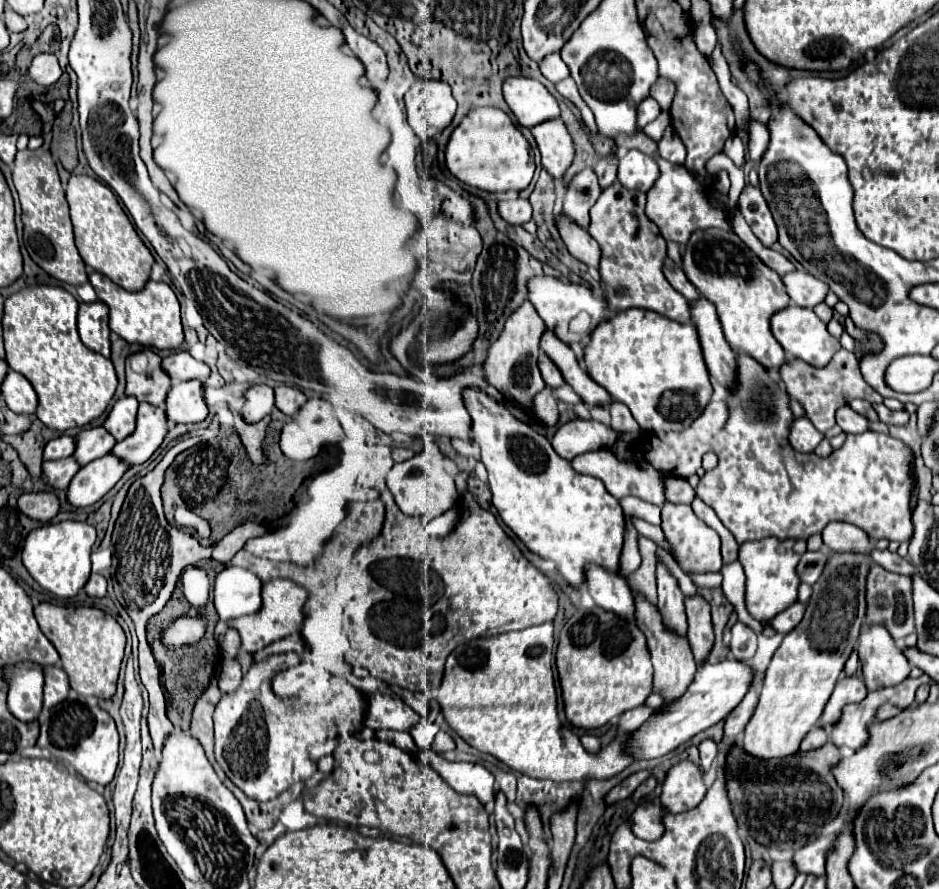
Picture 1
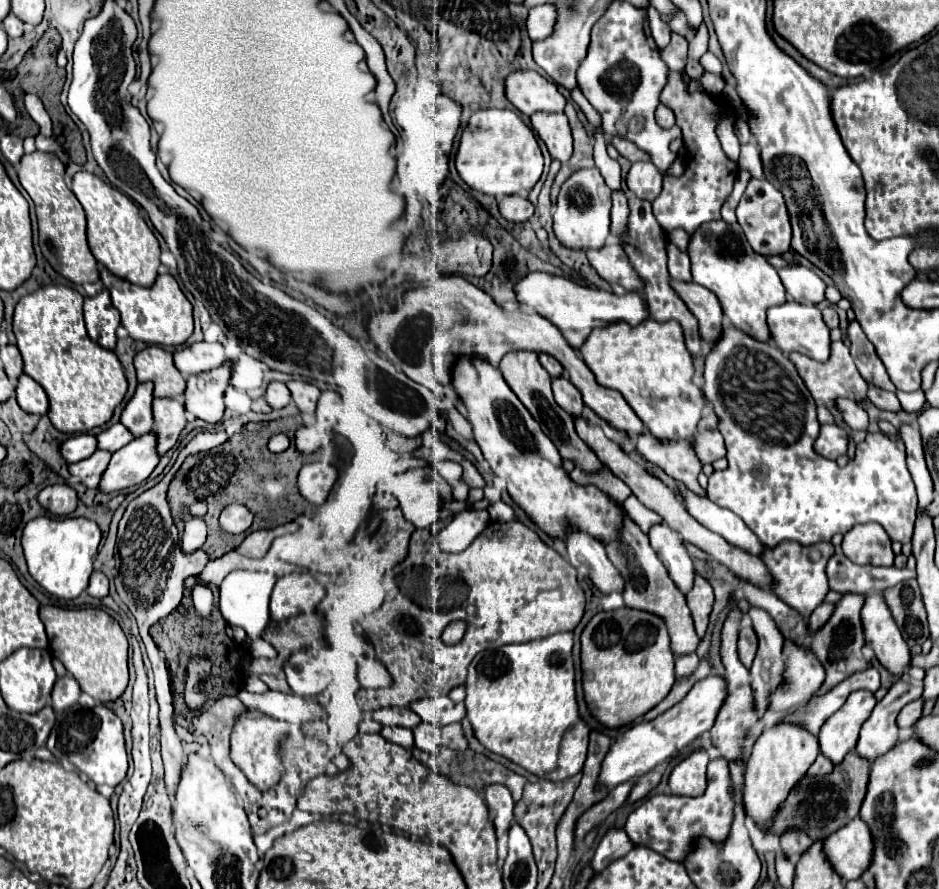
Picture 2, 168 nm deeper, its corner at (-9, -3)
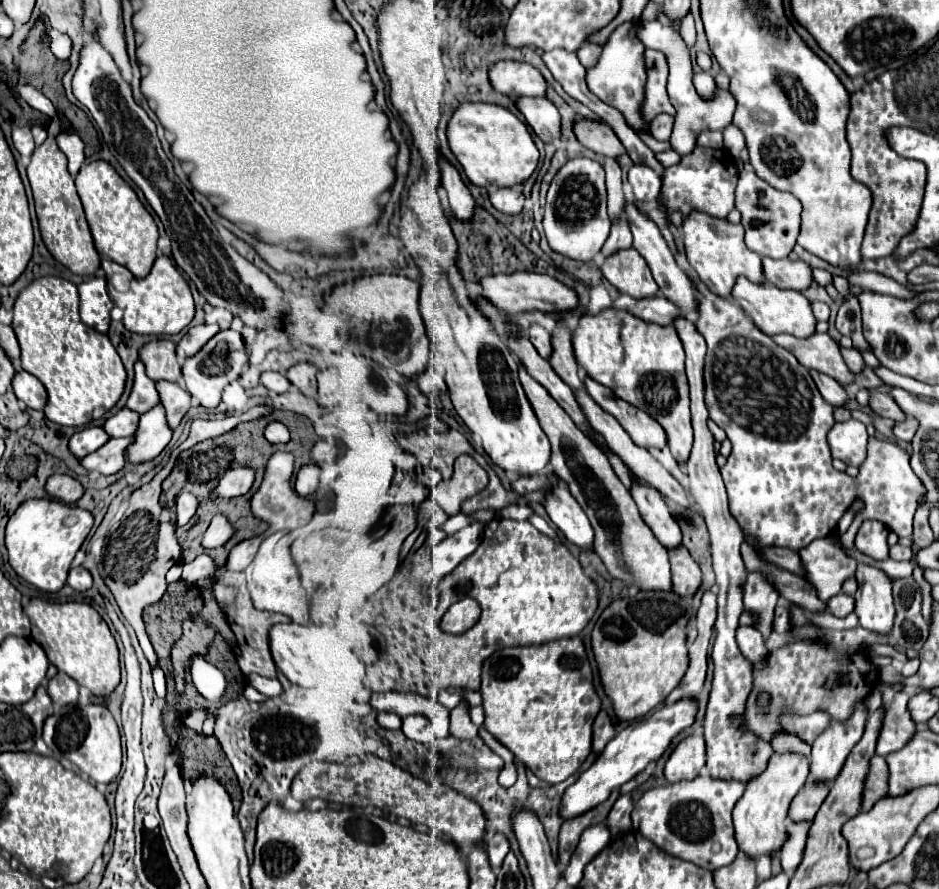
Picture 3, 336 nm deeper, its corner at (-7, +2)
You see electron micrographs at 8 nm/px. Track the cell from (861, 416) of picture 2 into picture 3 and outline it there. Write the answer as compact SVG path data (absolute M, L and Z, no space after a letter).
M811 371L811 377L819 389L819 393L823 395L823 399L831 405L831 407L845 407L847 401L849 401L849 395L847 391L831 377L823 375L823 373L817 373L817 371Z

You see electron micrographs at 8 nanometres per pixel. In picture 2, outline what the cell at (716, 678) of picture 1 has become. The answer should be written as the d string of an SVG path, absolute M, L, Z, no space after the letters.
M711 674L707 680L701 680L699 684L695 684L691 688L691 692L681 702L677 702L673 708L669 708L667 712L663 712L655 720L637 722L635 726L631 726L609 748L609 752L607 752L607 756L601 764L601 774L599 774L599 780L597 780L597 788L599 790L613 790L621 782L633 780L633 778L653 770L659 762L667 760L673 752L687 746L701 732L711 730L711 726L715 722L715 716L717 716L723 700L725 700L725 696L727 696L725 682L719 676Z

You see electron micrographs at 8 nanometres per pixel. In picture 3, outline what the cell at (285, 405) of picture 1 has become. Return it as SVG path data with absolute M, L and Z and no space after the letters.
M297 363L295 367L291 367L287 371L287 379L305 395L305 397L311 397L315 399L317 397L317 379L315 379L315 373L317 369L309 363Z

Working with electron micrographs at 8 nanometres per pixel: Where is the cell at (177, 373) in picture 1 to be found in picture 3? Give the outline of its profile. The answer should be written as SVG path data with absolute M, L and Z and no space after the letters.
M197 325L191 327L185 337L177 343L177 357L179 361L185 361L187 357L197 355L197 351L201 351L201 347L205 347L205 343L217 335L219 325Z

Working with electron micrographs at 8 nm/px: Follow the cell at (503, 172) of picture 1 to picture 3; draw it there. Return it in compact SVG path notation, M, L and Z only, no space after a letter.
M463 103L451 117L447 129L451 151L461 163L467 179L489 191L513 187L523 193L523 184L537 169L539 149L529 127L511 111L491 103Z

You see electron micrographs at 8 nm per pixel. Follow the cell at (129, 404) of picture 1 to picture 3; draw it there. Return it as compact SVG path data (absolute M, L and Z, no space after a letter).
M141 361L135 363L135 383L133 383L133 391L129 395L127 407L131 411L137 411L139 415L143 415L145 411L149 411L151 407L159 405L159 393L155 389L155 381L151 381L145 373L145 365Z

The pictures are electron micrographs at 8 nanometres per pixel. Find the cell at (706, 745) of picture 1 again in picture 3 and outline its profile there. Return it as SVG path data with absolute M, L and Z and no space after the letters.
M699 775L693 781L681 781L679 787L673 783L649 789L631 813L633 827L673 857L685 859L709 871L719 869L731 863L739 851L733 835L731 809L743 795L743 789L745 783L737 783L733 779L713 779L709 775Z

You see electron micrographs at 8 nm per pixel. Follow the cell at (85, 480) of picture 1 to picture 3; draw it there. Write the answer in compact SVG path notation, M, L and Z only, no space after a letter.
M157 405L151 411L141 415L133 443L125 453L127 463L139 465L139 463L153 461L167 447L169 441L171 441L171 429L165 421L163 407Z

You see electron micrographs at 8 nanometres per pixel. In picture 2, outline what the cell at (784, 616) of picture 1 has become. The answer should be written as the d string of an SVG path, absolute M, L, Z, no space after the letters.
M829 602L821 604L821 606L819 606L811 616L809 616L809 620L811 620L811 630L815 632L817 628L825 626L825 622L831 618L833 612L835 612L835 604L829 604Z

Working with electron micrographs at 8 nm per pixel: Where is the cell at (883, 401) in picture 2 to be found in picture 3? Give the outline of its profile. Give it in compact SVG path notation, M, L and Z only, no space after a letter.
M841 347L841 355L843 355L847 367L849 367L855 375L865 371L865 361L863 361L863 357L861 357L861 353L859 353L857 349L853 349L853 347L851 347L851 349L843 349L843 347Z

